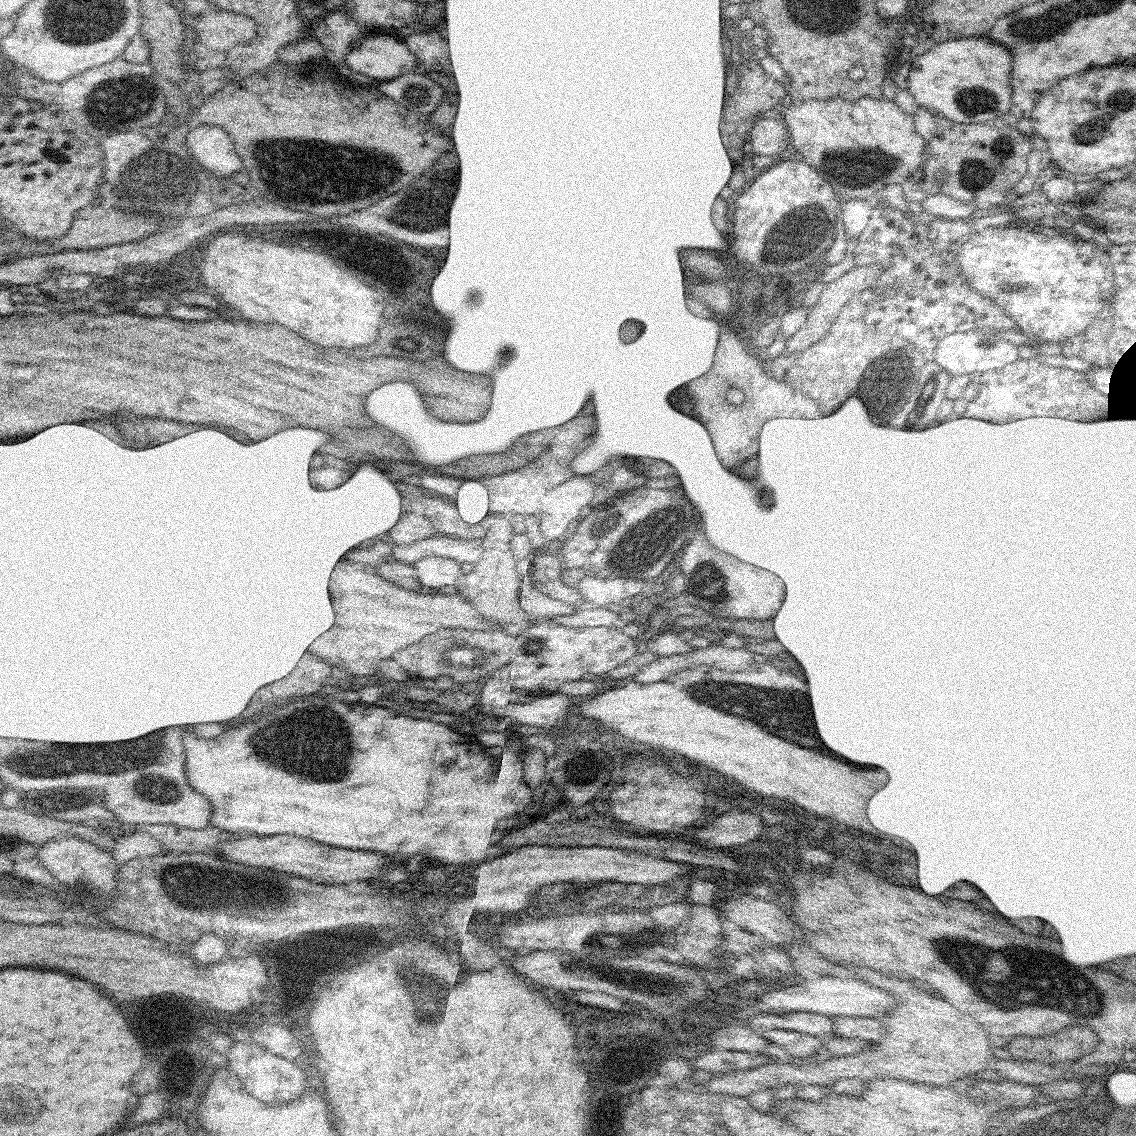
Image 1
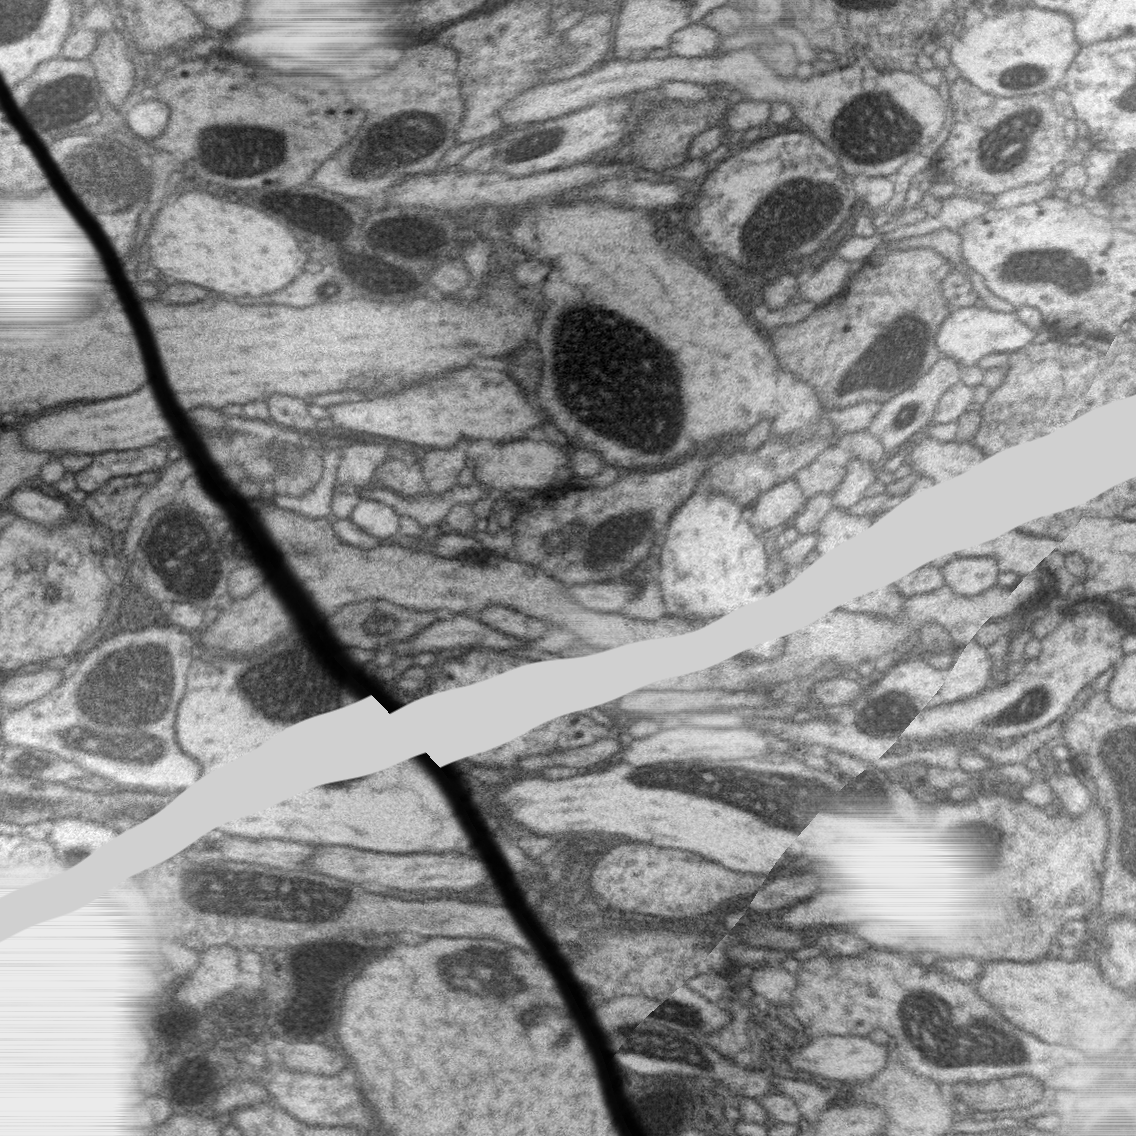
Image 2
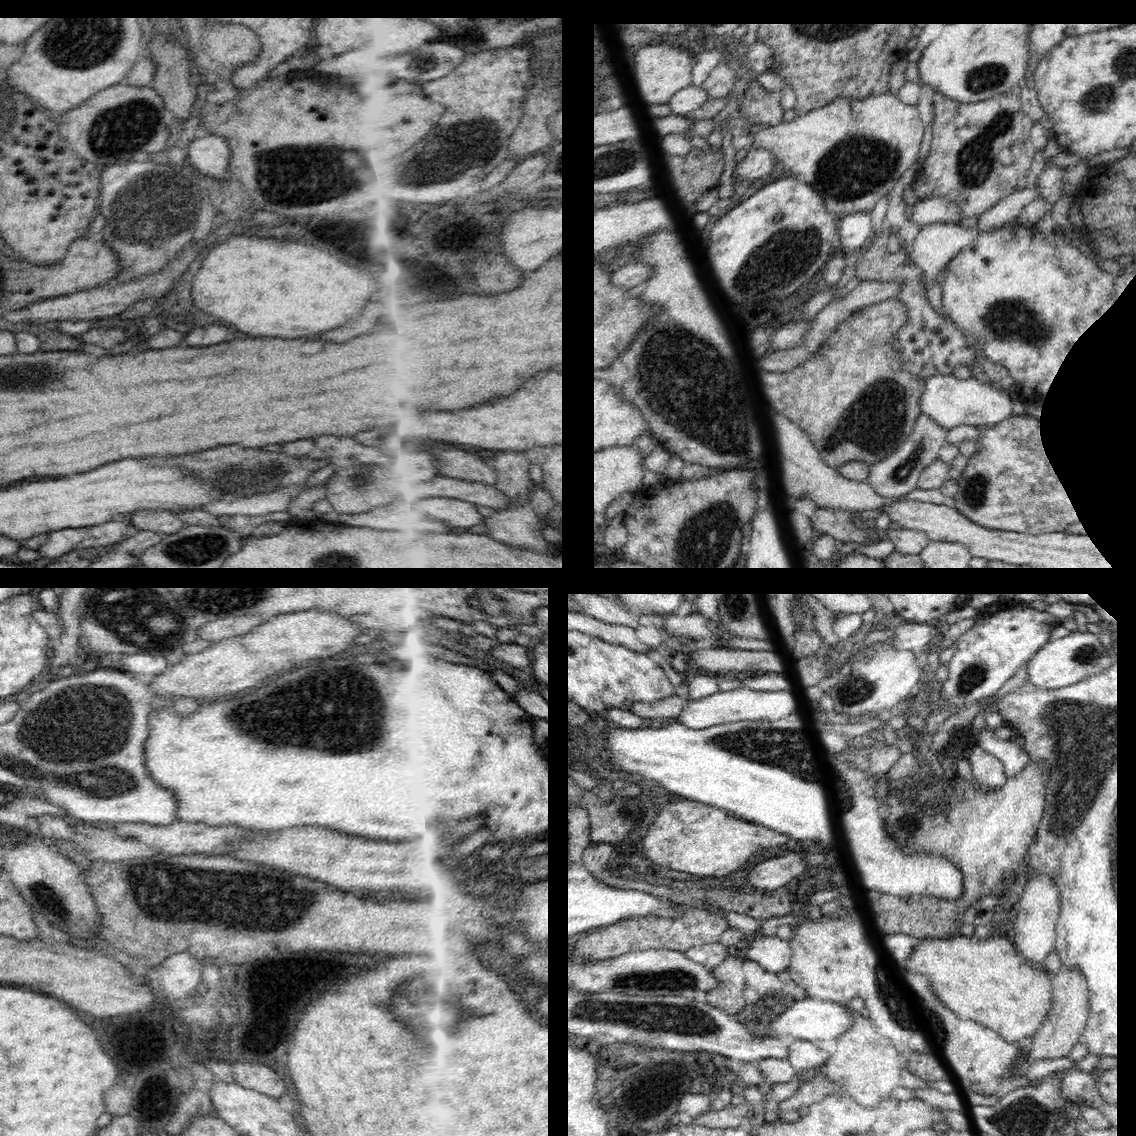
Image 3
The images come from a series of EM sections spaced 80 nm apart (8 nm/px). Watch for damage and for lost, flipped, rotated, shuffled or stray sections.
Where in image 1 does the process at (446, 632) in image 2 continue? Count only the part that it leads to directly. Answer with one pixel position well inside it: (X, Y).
(587, 618)

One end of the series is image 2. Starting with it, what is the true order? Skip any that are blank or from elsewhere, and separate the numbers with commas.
2, 3, 1

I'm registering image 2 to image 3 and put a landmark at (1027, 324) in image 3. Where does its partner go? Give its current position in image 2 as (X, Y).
(1060, 269)

